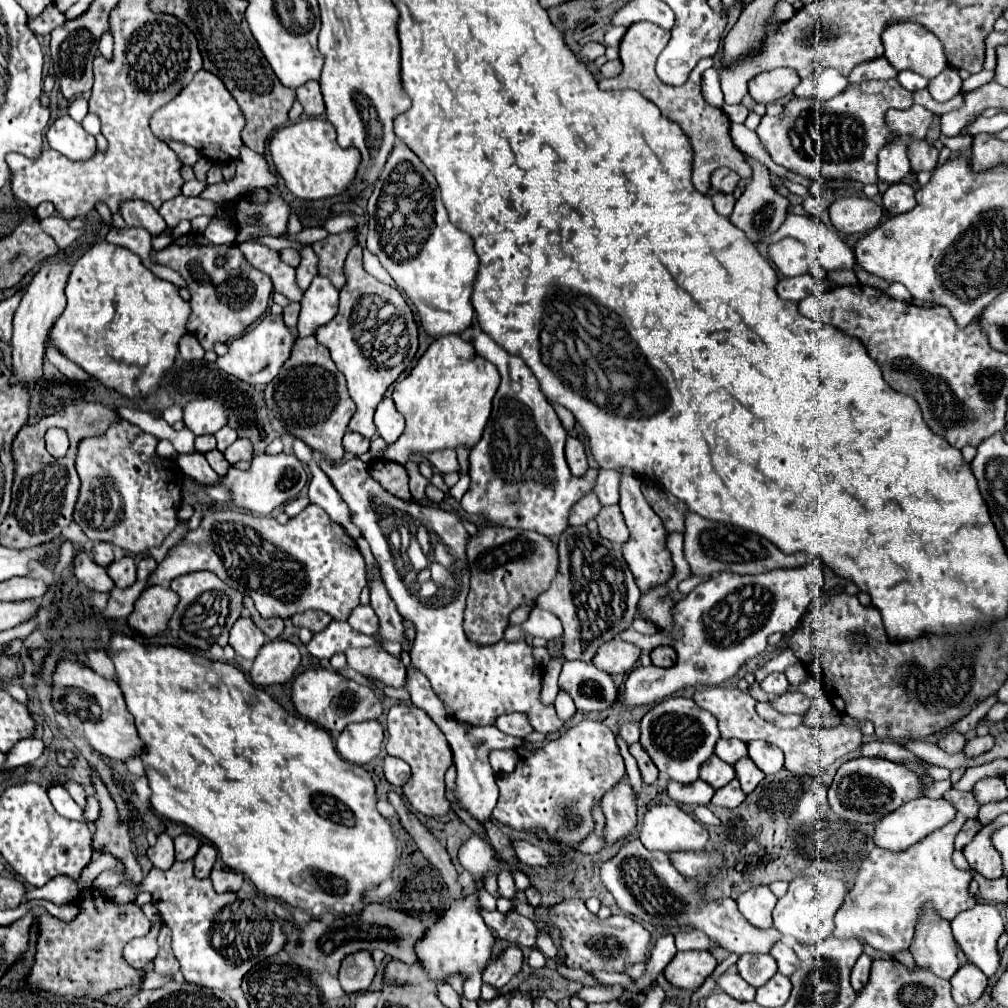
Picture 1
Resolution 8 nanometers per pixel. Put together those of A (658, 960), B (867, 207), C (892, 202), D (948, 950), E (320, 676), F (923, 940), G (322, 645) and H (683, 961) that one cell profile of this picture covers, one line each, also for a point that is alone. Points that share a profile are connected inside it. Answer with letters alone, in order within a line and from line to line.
A
B
C
D F
E
G
H

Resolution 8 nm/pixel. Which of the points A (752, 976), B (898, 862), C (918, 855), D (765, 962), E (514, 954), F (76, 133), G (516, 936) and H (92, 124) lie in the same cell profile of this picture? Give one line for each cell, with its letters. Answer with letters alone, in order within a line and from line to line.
A D
B C
E
F
G
H

